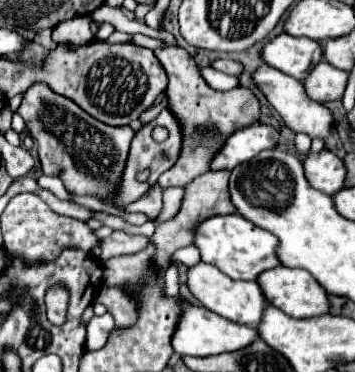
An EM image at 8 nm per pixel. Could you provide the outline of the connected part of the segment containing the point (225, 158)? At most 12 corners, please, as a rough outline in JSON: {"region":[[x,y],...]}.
{"region":[[253,123],[229,137],[213,171],[233,169],[279,143],[279,131]]}

